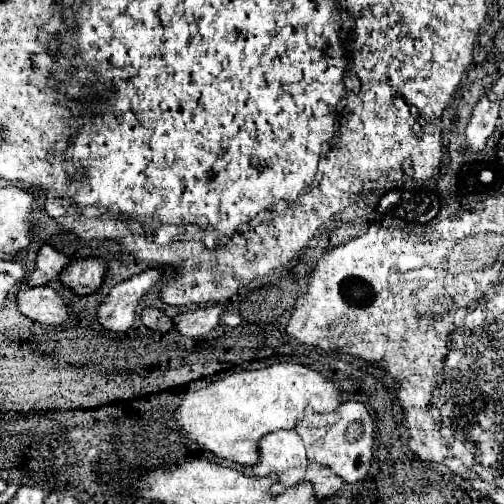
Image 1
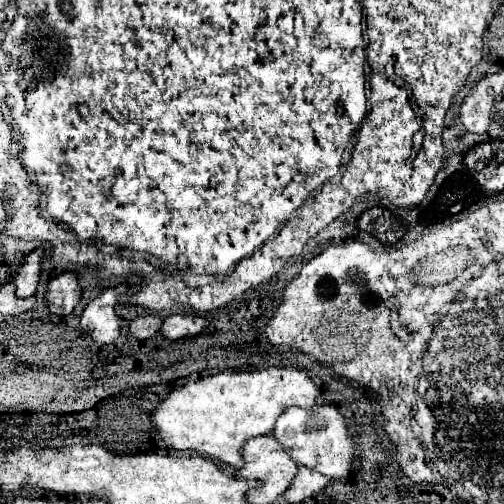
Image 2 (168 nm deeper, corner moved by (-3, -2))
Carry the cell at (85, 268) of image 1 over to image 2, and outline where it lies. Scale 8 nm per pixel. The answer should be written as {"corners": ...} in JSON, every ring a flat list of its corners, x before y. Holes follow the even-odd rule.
{"corners":[[72,272,52,278,46,286,46,306,56,316,66,316,80,302,78,278]]}

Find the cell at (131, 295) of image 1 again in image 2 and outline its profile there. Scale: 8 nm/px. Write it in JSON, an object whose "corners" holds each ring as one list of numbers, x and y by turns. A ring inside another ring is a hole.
{"corners":[[116,286,104,290,96,300,92,300,82,316,80,316,80,326,84,332,92,336,94,342,98,344,110,344,120,336,120,318,114,312,114,302,118,300,120,294,130,290,128,286]]}

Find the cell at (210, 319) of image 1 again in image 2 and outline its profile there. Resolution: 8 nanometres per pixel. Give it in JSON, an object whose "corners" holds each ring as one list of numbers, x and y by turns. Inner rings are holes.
{"corners":[[168,316,162,322,162,334,168,340,178,340,178,338,186,338,186,336,196,336,206,328,208,320,200,318,200,316]]}

